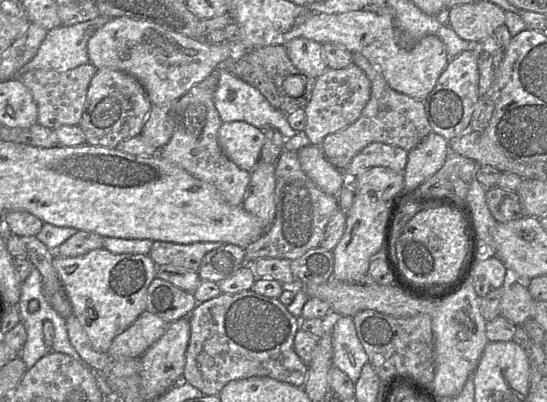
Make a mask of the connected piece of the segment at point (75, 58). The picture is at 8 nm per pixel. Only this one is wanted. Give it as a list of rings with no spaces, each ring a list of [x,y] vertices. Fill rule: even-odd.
[[[98,17],[70,26],[60,25],[47,32],[36,55],[17,74],[32,70],[64,72],[89,62],[87,42],[111,18]]]

